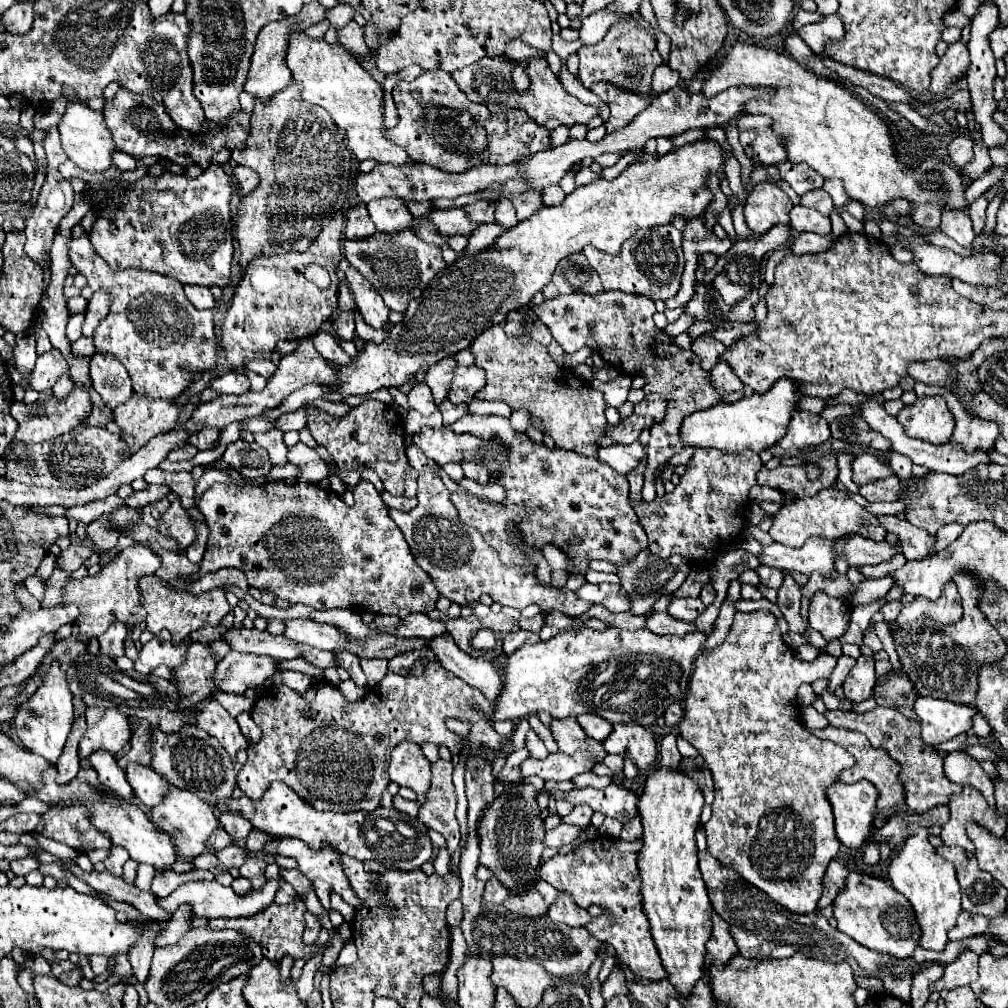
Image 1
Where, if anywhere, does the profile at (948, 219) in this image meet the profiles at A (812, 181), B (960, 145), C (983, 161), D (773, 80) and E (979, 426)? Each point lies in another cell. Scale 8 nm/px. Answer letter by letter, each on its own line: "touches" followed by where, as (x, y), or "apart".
A: apart
B: apart
C: apart
D: touches (948, 208)
E: apart

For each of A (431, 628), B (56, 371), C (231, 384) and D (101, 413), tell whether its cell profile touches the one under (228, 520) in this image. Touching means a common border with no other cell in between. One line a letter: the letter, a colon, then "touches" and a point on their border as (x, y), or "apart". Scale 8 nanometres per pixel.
A: touches (417, 612)
B: apart
C: apart
D: apart

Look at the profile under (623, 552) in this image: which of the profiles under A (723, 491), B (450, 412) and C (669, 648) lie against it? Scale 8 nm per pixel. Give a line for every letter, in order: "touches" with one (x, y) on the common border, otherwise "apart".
A: touches (641, 525)
B: touches (458, 419)
C: apart

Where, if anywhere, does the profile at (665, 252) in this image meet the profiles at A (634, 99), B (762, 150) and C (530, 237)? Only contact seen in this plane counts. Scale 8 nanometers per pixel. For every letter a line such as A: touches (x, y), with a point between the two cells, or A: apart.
A: apart
B: apart
C: touches (625, 241)

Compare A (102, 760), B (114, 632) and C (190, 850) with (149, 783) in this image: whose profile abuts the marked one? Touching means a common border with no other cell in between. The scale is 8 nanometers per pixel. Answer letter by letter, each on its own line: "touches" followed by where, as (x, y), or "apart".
A: touches (129, 784)
B: apart
C: touches (163, 799)

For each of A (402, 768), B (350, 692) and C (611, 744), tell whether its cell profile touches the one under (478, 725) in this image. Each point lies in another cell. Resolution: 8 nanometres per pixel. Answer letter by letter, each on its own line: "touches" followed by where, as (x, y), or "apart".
A: touches (393, 749)
B: touches (346, 698)
C: apart

